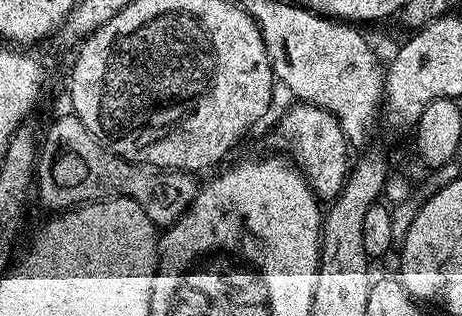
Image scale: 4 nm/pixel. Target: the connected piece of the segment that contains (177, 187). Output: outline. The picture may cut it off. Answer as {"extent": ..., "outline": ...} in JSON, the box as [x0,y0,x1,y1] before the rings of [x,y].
{"extent":[35,113,198,228],"outline":[[[72,113],[61,115],[39,139],[35,199],[49,213],[64,213],[74,207],[103,199],[134,199],[158,228],[170,227],[189,208],[197,194],[198,184],[187,171],[171,171],[146,163],[132,163],[107,149]]]}

